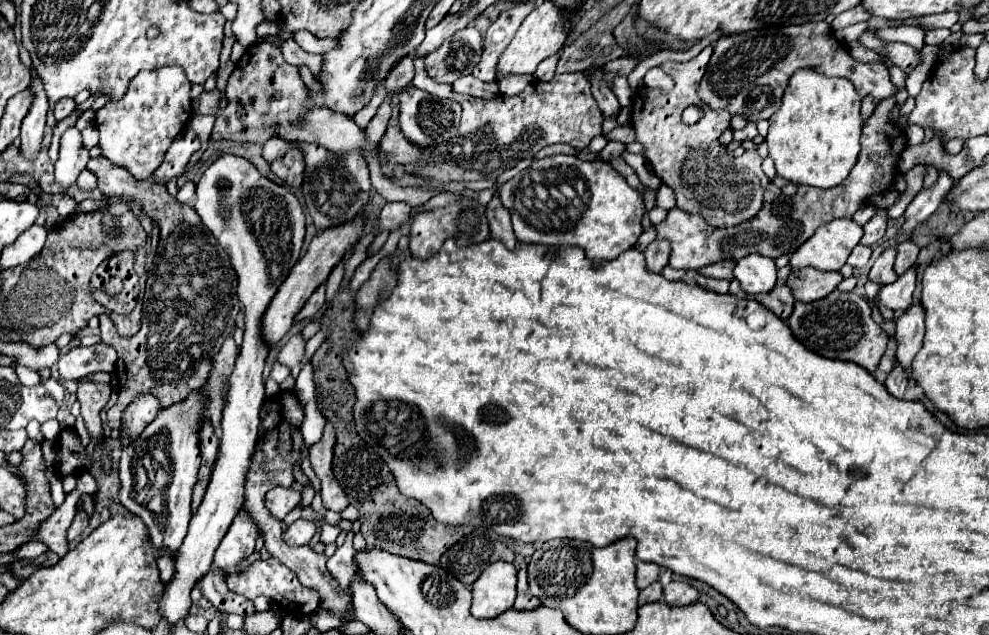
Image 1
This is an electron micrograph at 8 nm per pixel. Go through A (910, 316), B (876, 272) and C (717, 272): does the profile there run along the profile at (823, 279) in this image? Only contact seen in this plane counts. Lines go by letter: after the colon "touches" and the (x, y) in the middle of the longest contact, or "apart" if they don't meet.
A: apart
B: apart
C: apart

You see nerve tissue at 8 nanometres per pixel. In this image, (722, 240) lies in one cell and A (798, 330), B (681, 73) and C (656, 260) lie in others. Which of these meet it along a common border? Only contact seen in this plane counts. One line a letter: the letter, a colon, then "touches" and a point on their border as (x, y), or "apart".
A: apart
B: touches (711, 224)
C: touches (669, 248)

